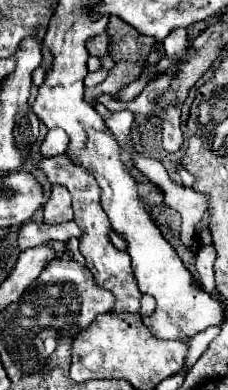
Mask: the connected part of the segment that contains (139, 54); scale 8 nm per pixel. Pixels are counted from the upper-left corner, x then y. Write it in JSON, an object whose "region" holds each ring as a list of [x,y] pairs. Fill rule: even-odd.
{"region":[[[110,16],[110,24],[108,24],[108,34],[110,34],[110,56],[116,60],[116,66],[108,72],[108,78],[94,86],[94,88],[86,88],[84,90],[84,100],[90,102],[90,104],[96,104],[96,98],[102,96],[102,94],[108,94],[112,98],[118,98],[118,92],[128,86],[130,82],[134,82],[142,70],[146,68],[146,62],[148,62],[148,54],[154,50],[156,46],[156,40],[154,38],[148,38],[148,36],[142,36],[136,28],[132,28],[130,24],[126,24],[124,20],[120,20],[118,16]]]}

